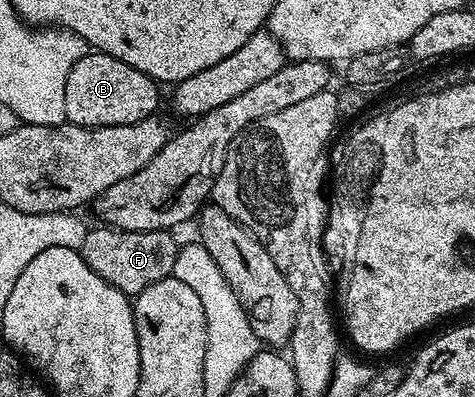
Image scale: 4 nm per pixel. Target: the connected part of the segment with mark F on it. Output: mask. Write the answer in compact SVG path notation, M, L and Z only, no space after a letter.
M108 227L86 228L83 235L83 243L79 250L81 257L111 287L123 291L126 295L136 295L151 287L151 283L159 283L159 279L170 276L175 267L175 259L179 248L179 241L173 238L174 234L168 229L156 229L155 231L123 231L122 229L110 229Z

